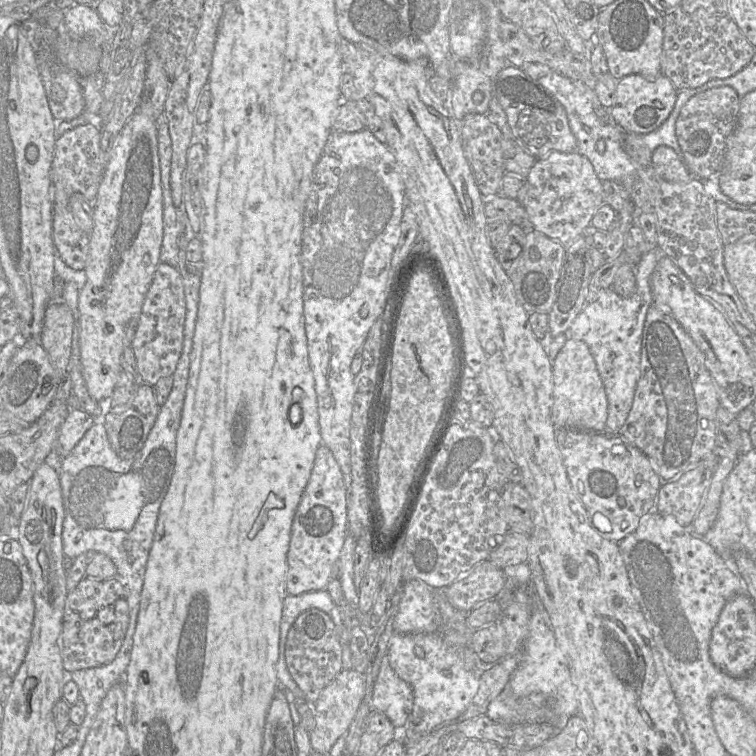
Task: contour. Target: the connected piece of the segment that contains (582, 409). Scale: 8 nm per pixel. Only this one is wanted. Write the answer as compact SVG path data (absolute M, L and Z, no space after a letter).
M568 339L553 361L552 420L556 428L603 432L608 417L608 400L595 359L586 343Z

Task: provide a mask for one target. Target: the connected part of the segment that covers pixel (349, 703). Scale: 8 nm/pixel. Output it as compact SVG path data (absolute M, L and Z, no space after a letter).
M352 669L341 672L320 693L312 704L315 726L309 733L312 752L328 754L341 736L345 736L366 694L364 674Z

